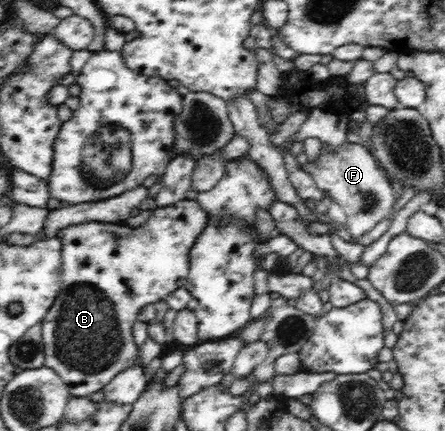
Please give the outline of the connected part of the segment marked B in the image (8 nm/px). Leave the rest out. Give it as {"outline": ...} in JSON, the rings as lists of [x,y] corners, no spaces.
{"outline":[[[182,199],[178,202],[174,202],[172,206],[164,206],[162,208],[156,208],[150,218],[143,223],[140,227],[130,227],[123,223],[112,222],[85,222],[79,225],[70,225],[60,229],[57,232],[57,237],[61,239],[61,263],[62,263],[62,287],[54,300],[54,304],[50,306],[50,310],[42,320],[42,342],[44,342],[44,366],[50,367],[55,370],[60,378],[65,382],[68,387],[69,394],[74,397],[89,397],[90,394],[103,390],[103,388],[125,368],[133,365],[134,361],[138,360],[138,345],[134,342],[132,327],[137,321],[139,310],[146,306],[146,304],[152,304],[159,300],[165,300],[170,293],[174,290],[184,288],[187,284],[188,270],[190,270],[190,250],[196,242],[196,238],[202,234],[204,226],[208,216],[205,214],[205,210],[198,204],[198,201],[192,199]]]}

